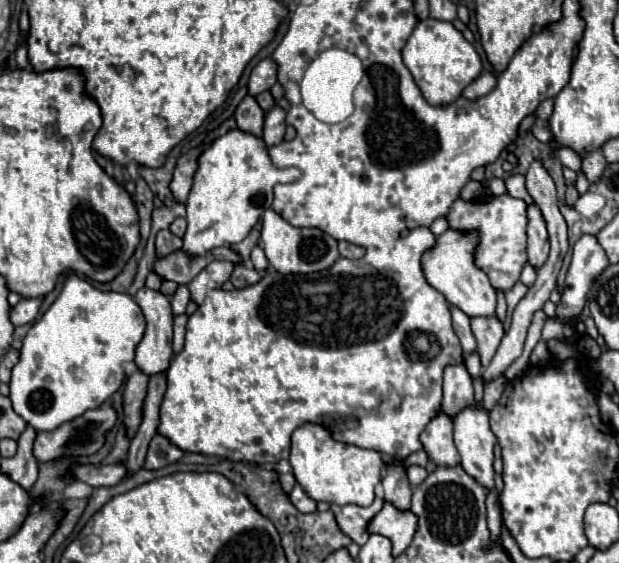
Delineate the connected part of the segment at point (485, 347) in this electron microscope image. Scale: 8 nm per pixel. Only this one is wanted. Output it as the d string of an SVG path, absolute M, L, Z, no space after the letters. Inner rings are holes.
M474 317L472 319L472 333L478 341L478 355L480 355L482 367L488 367L490 359L494 357L494 353L500 345L500 339L504 335L504 327L496 317L492 317L492 319Z

